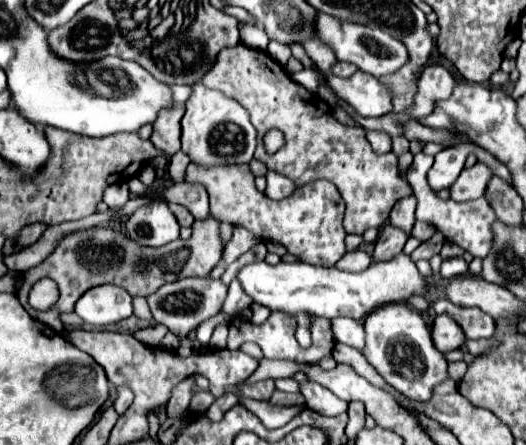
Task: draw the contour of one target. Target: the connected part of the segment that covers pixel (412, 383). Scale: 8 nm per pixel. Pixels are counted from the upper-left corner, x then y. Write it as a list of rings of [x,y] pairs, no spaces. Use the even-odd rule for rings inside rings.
[[[387,304],[375,308],[365,318],[367,346],[363,350],[367,362],[383,376],[383,380],[413,400],[431,400],[433,388],[445,382],[447,376],[447,360],[435,348],[431,340],[431,332],[427,330],[423,318],[409,310],[407,304]]]

